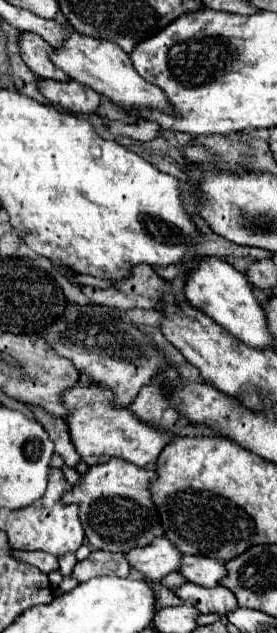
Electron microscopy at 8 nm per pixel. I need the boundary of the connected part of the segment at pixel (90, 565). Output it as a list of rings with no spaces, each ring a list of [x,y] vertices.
[[[92,551],[92,555],[86,561],[78,561],[74,567],[72,577],[78,581],[88,581],[92,577],[100,575],[116,575],[116,577],[128,577],[132,571],[128,559],[124,553],[106,553],[106,551]]]

